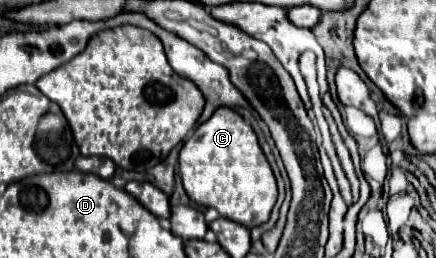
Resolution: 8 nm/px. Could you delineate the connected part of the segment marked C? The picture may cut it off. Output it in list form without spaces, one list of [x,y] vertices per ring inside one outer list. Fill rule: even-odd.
[[[217,108],[213,116],[185,140],[179,152],[179,174],[187,196],[195,204],[215,208],[223,218],[247,228],[267,222],[277,200],[275,176],[259,148],[257,136],[231,108]]]

